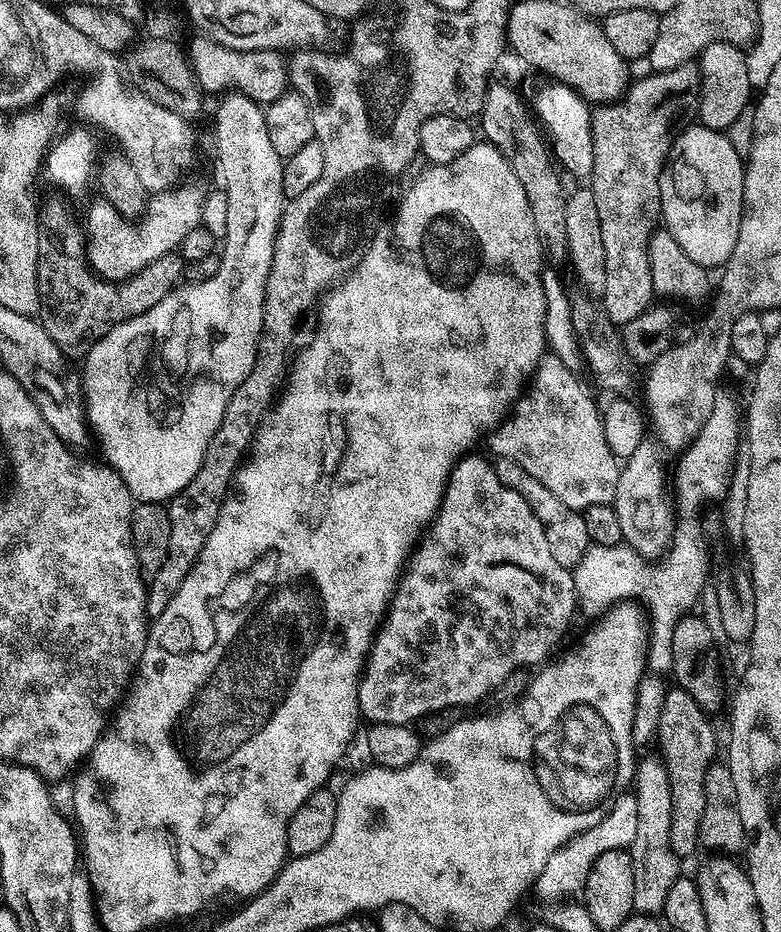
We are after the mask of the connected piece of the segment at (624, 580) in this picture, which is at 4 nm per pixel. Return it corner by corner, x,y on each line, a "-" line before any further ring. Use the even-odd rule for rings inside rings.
681,542
669,547
662,562
653,563
656,564
653,568
647,568
644,565
647,563
641,560
641,556
630,547
592,544
572,572
579,611
585,612
588,618
596,618
596,604
608,605
612,596
623,596
626,602
644,600
643,607
651,623
653,620
658,627
668,630
680,621
681,616
689,615
699,605
700,592
706,585
704,575
710,564
702,559
695,543

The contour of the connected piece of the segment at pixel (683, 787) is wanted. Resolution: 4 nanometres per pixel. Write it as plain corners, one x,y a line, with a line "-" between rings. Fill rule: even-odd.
672,686
667,689
665,701
662,705
662,716
658,733
658,744
664,747
663,755
666,757
668,773
672,775
672,830
670,840
672,848
677,856
687,858
696,852
696,848
701,847
700,824
704,817
707,806
706,786
704,779
708,773
708,768
717,759
716,756
716,728
712,725
713,717
705,712
704,708
690,696
686,690
679,686

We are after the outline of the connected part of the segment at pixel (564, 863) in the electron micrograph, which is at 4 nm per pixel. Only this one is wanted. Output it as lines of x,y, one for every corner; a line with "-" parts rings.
621,794
606,814
606,818
598,822
598,826
590,826
590,830
580,832
570,843
564,844
554,854
550,854
550,862
546,862
542,874
536,879
535,891
540,891
545,896
543,899
548,902
571,897
571,892
579,893
587,882
596,859
606,854
606,850
627,849
637,834
638,802
635,795

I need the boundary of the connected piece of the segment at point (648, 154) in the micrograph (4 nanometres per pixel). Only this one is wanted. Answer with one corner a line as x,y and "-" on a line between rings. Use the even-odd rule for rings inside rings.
699,63
673,64
665,72
652,72
641,80
633,79
627,92
611,104
599,105
591,113
593,136
593,168
590,187
598,202
598,218
602,221
602,246
606,246
606,286
602,293
602,309
617,326
622,326
653,303
648,243
658,227
660,215
660,176
672,141
697,119
700,111

